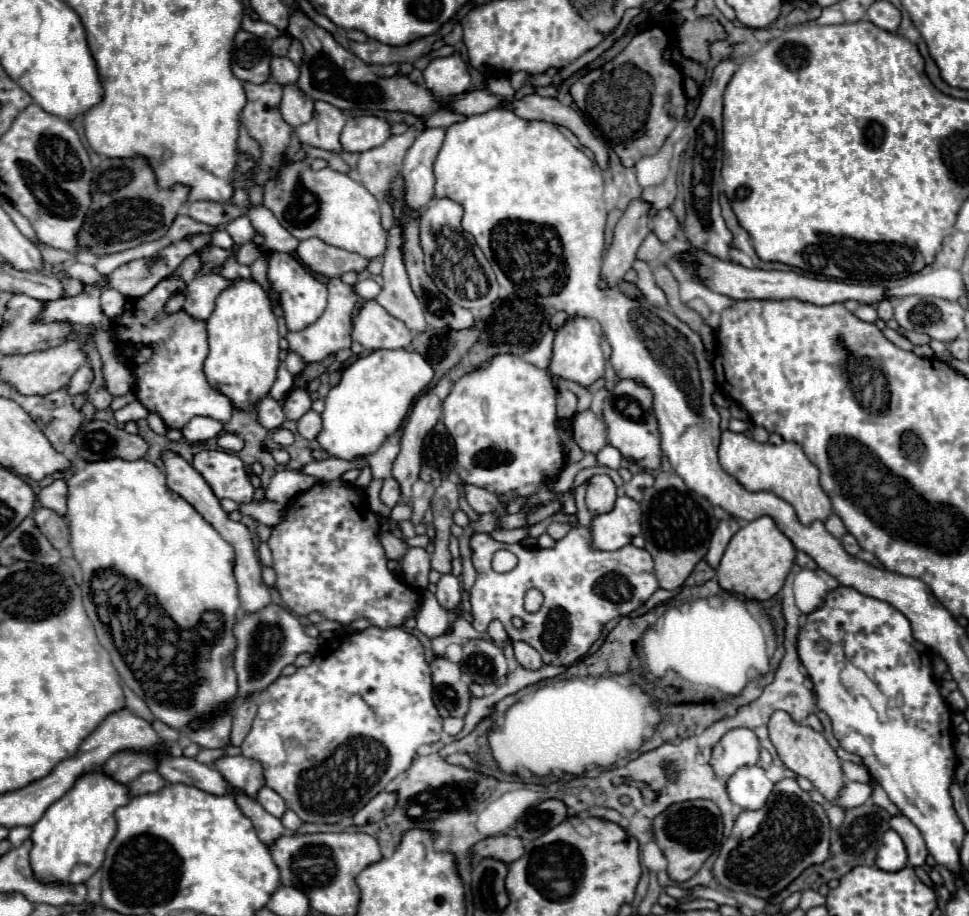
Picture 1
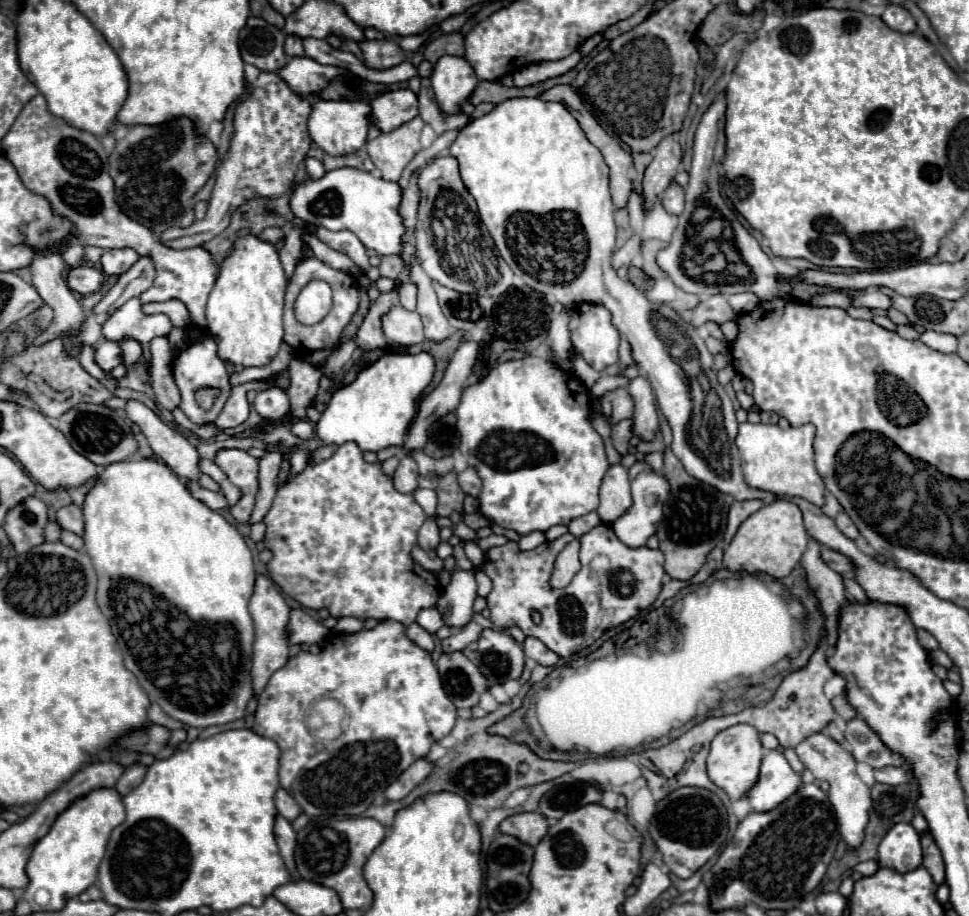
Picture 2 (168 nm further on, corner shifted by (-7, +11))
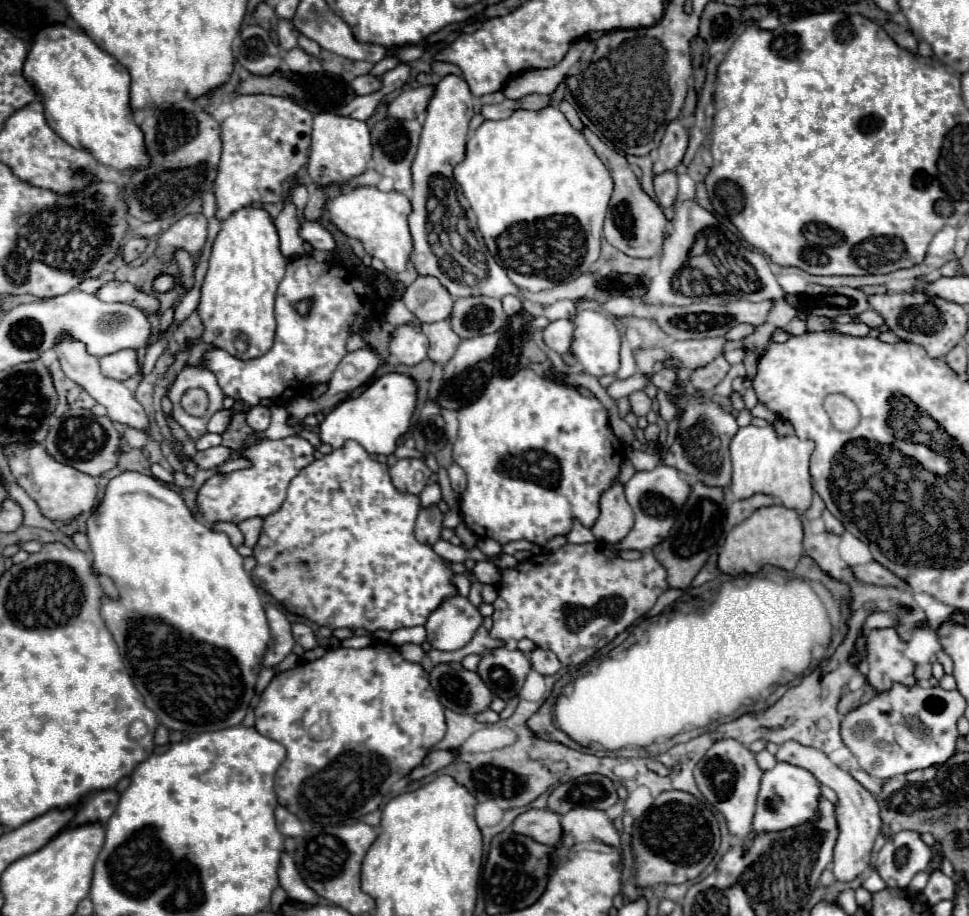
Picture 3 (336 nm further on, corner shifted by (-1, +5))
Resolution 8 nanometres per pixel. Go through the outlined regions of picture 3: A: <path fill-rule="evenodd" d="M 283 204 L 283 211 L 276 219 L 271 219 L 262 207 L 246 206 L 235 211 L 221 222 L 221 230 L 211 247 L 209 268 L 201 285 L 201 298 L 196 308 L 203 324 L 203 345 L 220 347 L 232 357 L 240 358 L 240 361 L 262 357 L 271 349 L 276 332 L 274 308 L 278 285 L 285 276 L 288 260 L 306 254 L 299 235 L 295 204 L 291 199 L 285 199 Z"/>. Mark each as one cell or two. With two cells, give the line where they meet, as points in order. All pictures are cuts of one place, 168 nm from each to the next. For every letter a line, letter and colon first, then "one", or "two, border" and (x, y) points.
A: two, border (274, 219), (273, 224), (278, 237), (278, 249), (287, 260)

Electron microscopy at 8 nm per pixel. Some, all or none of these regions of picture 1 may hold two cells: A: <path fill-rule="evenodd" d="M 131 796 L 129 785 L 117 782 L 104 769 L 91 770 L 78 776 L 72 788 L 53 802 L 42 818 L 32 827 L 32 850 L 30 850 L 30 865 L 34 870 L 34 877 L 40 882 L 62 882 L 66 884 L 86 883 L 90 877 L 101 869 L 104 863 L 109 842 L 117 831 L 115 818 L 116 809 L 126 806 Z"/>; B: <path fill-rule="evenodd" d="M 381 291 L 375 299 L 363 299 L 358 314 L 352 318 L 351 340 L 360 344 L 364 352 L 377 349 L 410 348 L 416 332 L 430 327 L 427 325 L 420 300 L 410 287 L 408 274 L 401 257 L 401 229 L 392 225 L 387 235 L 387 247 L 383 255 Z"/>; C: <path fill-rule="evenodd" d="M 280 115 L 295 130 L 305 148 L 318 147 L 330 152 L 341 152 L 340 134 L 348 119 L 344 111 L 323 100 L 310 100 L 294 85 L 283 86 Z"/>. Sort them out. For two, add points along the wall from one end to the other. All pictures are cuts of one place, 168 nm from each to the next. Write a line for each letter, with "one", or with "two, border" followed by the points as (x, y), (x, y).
A: one
B: two, border (374, 299), (391, 315), (399, 319), (412, 334)
C: two, border (314, 101), (312, 115), (309, 120), (294, 129)

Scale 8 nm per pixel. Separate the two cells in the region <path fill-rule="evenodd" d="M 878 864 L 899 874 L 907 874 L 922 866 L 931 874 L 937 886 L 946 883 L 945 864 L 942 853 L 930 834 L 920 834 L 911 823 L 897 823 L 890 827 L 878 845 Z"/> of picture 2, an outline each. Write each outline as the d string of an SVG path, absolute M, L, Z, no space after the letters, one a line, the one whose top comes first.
M911 823L890 827L878 845L878 864L899 874L907 874L922 866L921 834Z
M921 834L921 845L923 851L922 867L927 869L937 886L946 883L945 864L942 853L935 844L935 840L930 834Z

